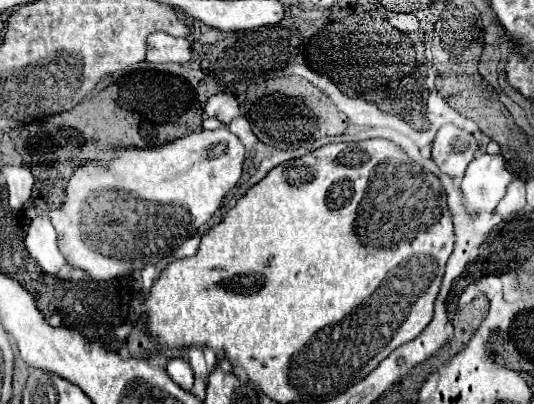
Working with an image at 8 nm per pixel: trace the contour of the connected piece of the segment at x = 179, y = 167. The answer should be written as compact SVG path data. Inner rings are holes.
M220 126L218 130L200 130L162 146L106 146L102 152L108 152L108 158L88 160L74 170L66 186L66 198L50 218L58 232L58 248L64 258L74 268L84 270L92 280L104 282L140 272L146 264L156 264L162 252L168 250L168 254L172 254L182 242L196 234L196 230L200 230L216 212L230 188L240 180L244 162L244 146L226 126ZM116 216L138 216L138 222L116 224ZM116 242L126 244L126 256L118 252Z

